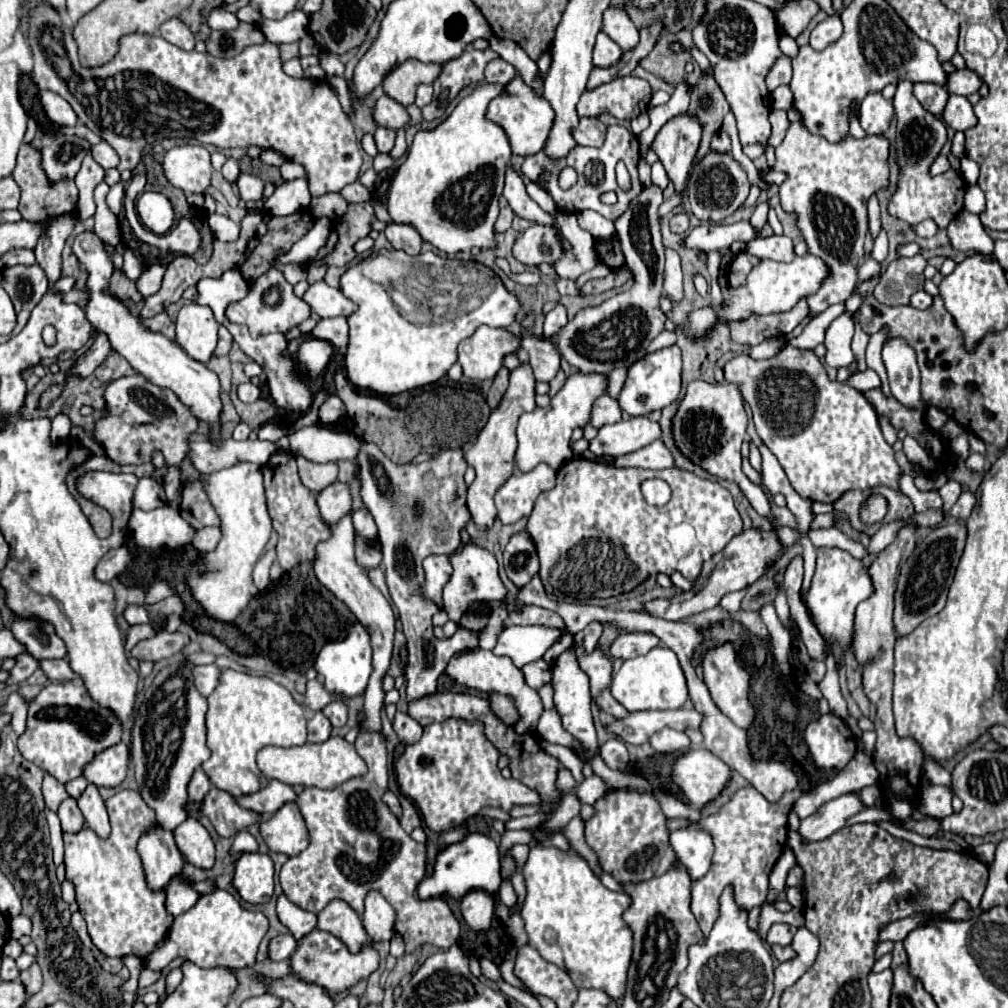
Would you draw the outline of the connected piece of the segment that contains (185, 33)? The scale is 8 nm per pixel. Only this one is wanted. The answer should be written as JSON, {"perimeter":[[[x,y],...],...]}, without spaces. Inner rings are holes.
{"perimeter":[[[179,18],[167,20],[167,22],[159,28],[159,34],[161,34],[167,42],[171,42],[171,44],[183,48],[183,50],[193,50],[193,48],[195,48],[195,36],[193,36],[193,32],[191,32]]]}

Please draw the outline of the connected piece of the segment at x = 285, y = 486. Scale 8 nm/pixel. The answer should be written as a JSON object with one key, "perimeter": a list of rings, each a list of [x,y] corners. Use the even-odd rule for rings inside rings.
{"perimeter":[[[277,452],[269,458],[267,466],[263,466],[265,476],[265,492],[267,492],[267,506],[273,520],[273,528],[279,534],[277,542],[277,560],[279,566],[287,572],[301,562],[311,562],[315,558],[315,548],[319,542],[331,536],[331,526],[323,520],[319,506],[317,506],[317,492],[303,486],[297,470],[295,456],[289,452]]]}

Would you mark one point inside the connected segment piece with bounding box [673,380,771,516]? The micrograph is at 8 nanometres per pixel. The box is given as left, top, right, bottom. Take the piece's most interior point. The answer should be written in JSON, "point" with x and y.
{"point":[709,426]}

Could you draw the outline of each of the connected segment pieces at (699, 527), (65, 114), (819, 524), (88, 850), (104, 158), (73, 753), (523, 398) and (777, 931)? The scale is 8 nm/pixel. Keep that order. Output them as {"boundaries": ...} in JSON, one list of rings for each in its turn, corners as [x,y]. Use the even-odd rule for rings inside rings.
{"boundaries":[[[[581,456],[577,458],[571,458],[569,462],[565,462],[559,470],[557,470],[557,486],[549,492],[541,492],[537,502],[535,502],[535,508],[529,516],[529,522],[527,522],[527,532],[531,534],[535,546],[537,546],[537,554],[539,554],[539,560],[541,560],[541,570],[539,570],[539,576],[543,580],[543,586],[545,586],[545,592],[551,594],[551,596],[557,596],[557,598],[573,598],[573,600],[587,600],[587,598],[611,598],[611,596],[619,596],[619,594],[625,594],[625,592],[631,592],[633,588],[637,588],[639,584],[643,584],[647,578],[651,576],[657,576],[657,574],[667,574],[671,576],[673,572],[681,572],[687,580],[695,582],[701,574],[701,568],[703,568],[703,562],[705,560],[711,560],[715,552],[721,552],[727,542],[741,534],[743,530],[743,522],[741,522],[741,516],[733,504],[733,496],[729,494],[727,488],[723,488],[719,482],[711,482],[711,480],[705,480],[705,478],[699,478],[695,476],[693,472],[685,472],[685,470],[679,470],[679,468],[667,468],[667,470],[643,470],[643,468],[617,468],[617,466],[607,466],[607,464],[599,464],[599,462],[593,462],[593,460],[585,460]],[[647,478],[659,478],[659,480],[665,480],[671,488],[671,500],[657,508],[657,506],[649,506],[643,496],[641,496],[641,482],[647,480]]],[[[49,90],[41,92],[41,104],[43,104],[47,116],[55,124],[59,124],[59,126],[75,126],[77,124],[77,114],[73,112],[71,104],[65,98],[61,98],[59,94],[49,92]]],[[[817,514],[811,522],[811,530],[817,530],[817,528],[831,528],[835,526],[835,516],[833,514]]],[[[121,790],[105,804],[113,828],[107,840],[101,840],[87,826],[77,836],[63,834],[67,880],[75,884],[77,904],[87,920],[93,944],[107,956],[135,954],[141,958],[138,986],[147,988],[163,976],[161,970],[147,968],[147,958],[165,942],[175,920],[165,910],[165,892],[149,890],[143,864],[137,854],[137,840],[155,824],[155,812],[143,802],[141,794],[133,790]]],[[[101,140],[99,144],[95,144],[95,146],[91,148],[91,152],[93,152],[93,158],[95,158],[105,170],[115,168],[115,166],[119,164],[119,156],[117,156],[117,152],[115,152],[105,140]]],[[[83,682],[47,684],[31,702],[27,712],[27,730],[19,736],[19,752],[25,760],[39,766],[43,772],[57,778],[61,784],[83,776],[85,766],[103,750],[115,746],[125,732],[125,726],[109,710],[99,706],[87,692]],[[69,706],[69,718],[53,718],[53,708]]],[[[529,364],[519,366],[517,370],[513,370],[509,374],[509,388],[501,400],[501,404],[497,406],[497,410],[491,412],[487,426],[481,430],[477,442],[473,446],[469,446],[463,454],[463,458],[467,460],[469,466],[475,468],[477,476],[475,482],[469,486],[469,494],[467,494],[467,508],[471,512],[471,518],[475,520],[475,524],[479,524],[481,528],[491,526],[497,510],[493,504],[493,496],[495,490],[503,484],[503,478],[509,478],[513,472],[513,456],[515,456],[515,428],[517,428],[517,420],[523,412],[531,412],[535,408],[535,378],[531,374]]],[[[773,924],[769,934],[767,934],[767,942],[769,944],[779,944],[779,946],[789,946],[791,940],[793,940],[793,934],[795,934],[795,926],[789,926],[789,924]]]]}

